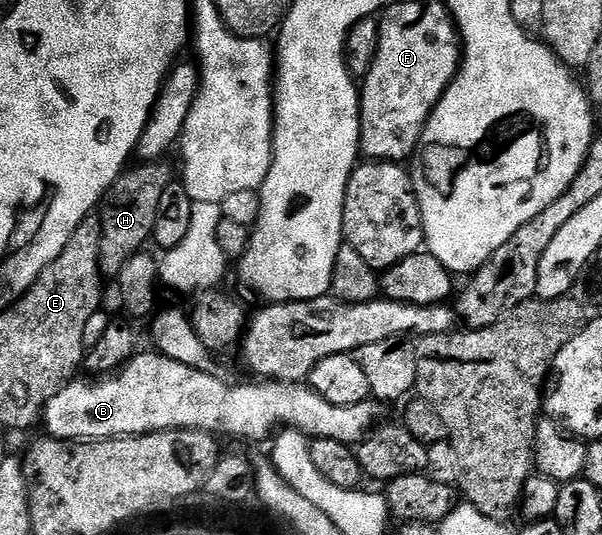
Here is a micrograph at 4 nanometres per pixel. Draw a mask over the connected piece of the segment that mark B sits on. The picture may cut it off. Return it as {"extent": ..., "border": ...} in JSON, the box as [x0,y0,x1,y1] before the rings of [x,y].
{"extent":[43,350,382,446],"border":[[[156,350],[138,351],[120,371],[94,379],[94,384],[81,379],[74,379],[48,400],[43,426],[54,440],[92,442],[190,428],[268,441],[278,429],[288,426],[309,438],[331,438],[356,446],[382,419],[382,405],[373,398],[355,406],[335,406],[301,382],[228,384],[228,379],[183,366],[183,362],[175,362]]]}

